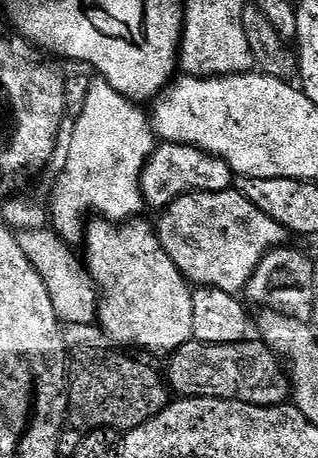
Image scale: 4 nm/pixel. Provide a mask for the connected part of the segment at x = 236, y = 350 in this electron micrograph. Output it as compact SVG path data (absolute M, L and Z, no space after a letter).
M257 338L234 344L208 344L192 339L172 352L167 363L169 369L164 369L163 375L170 389L181 398L238 400L255 406L276 406L286 403L291 396L286 365Z

